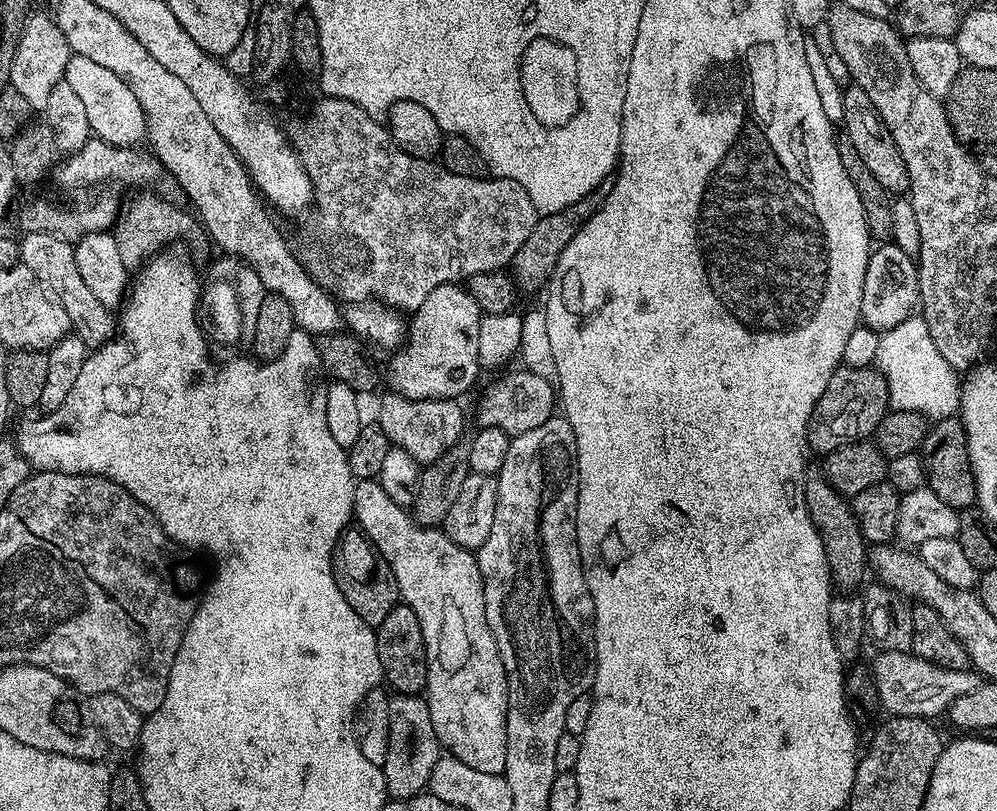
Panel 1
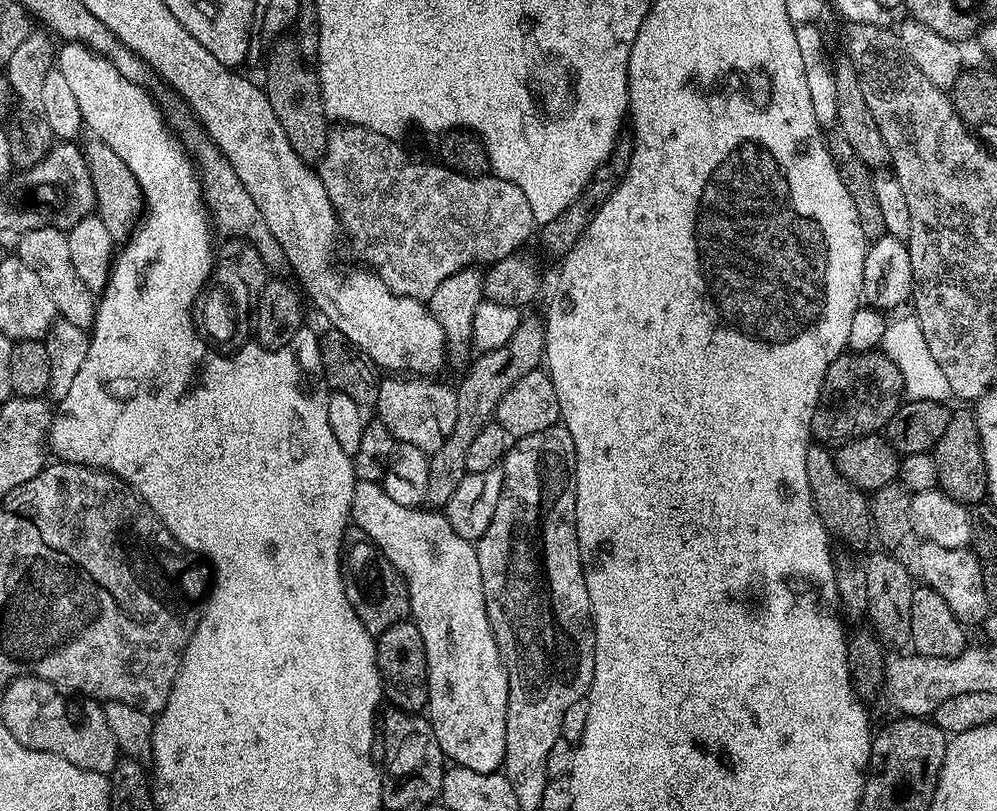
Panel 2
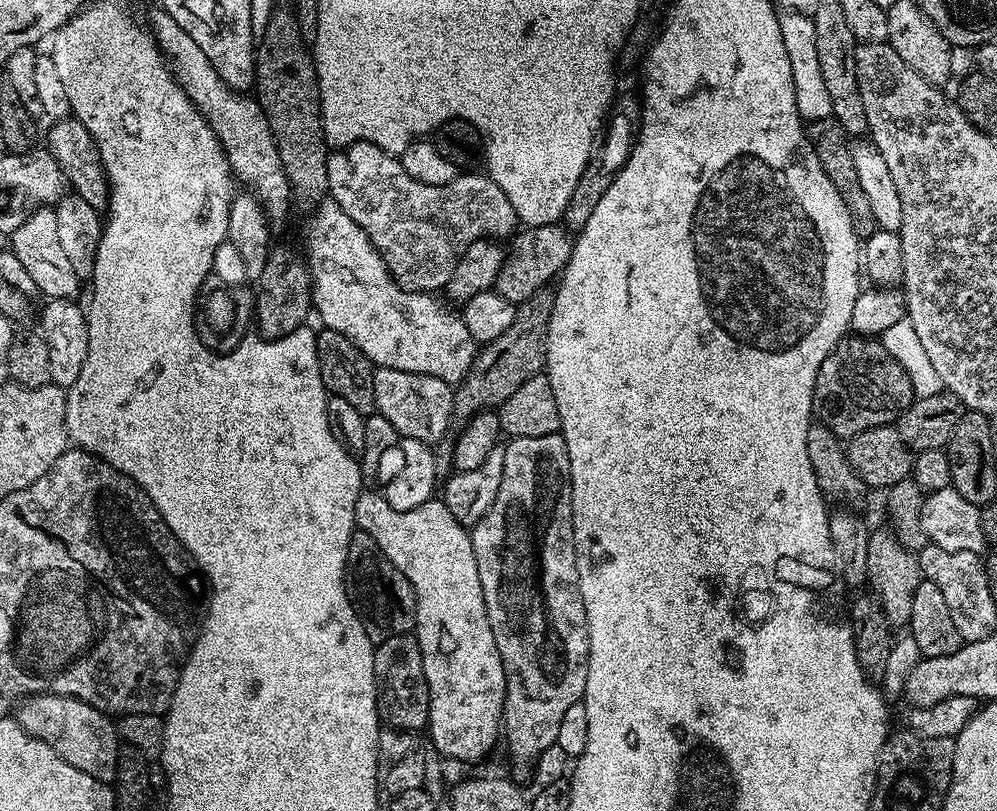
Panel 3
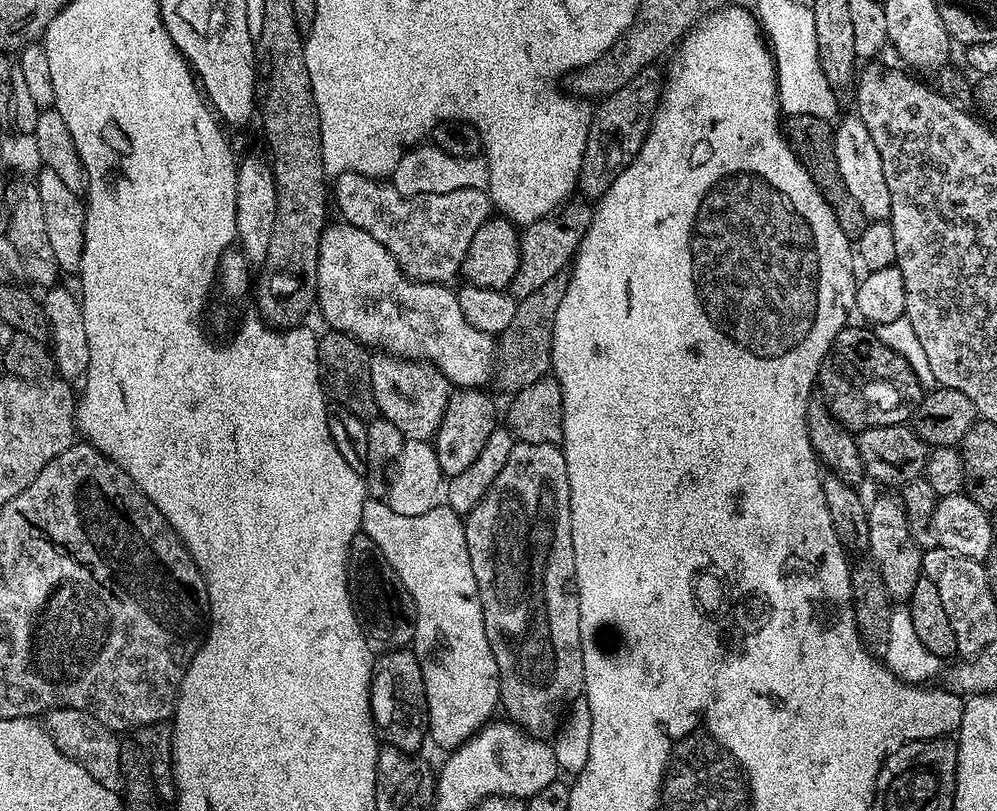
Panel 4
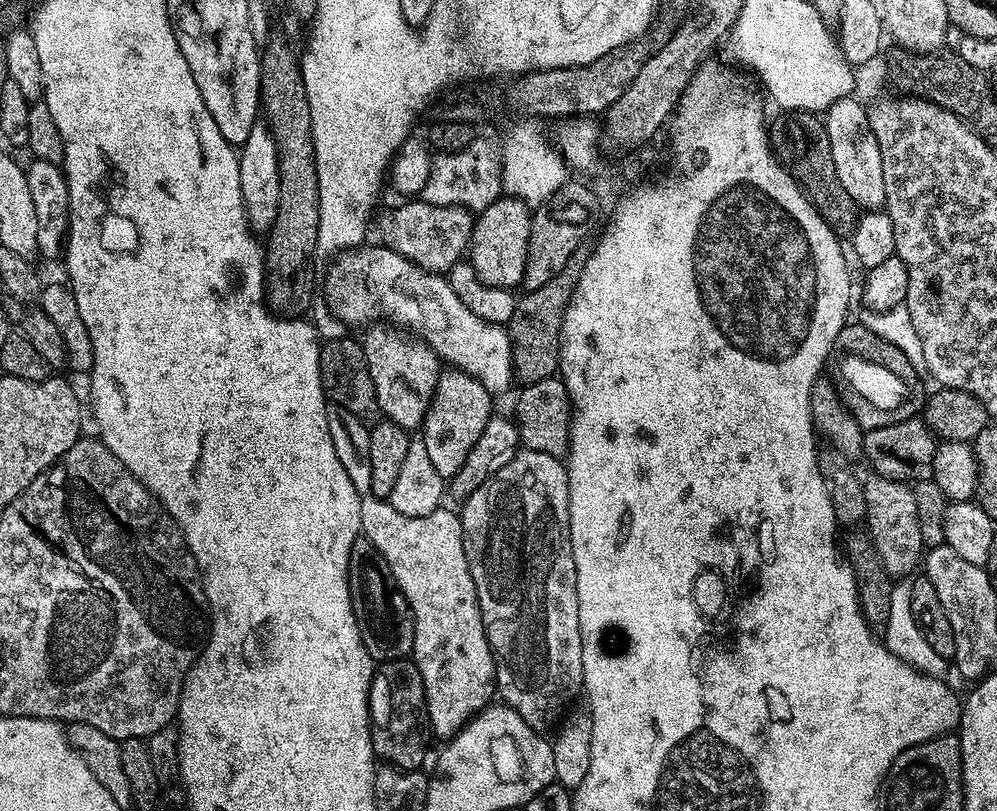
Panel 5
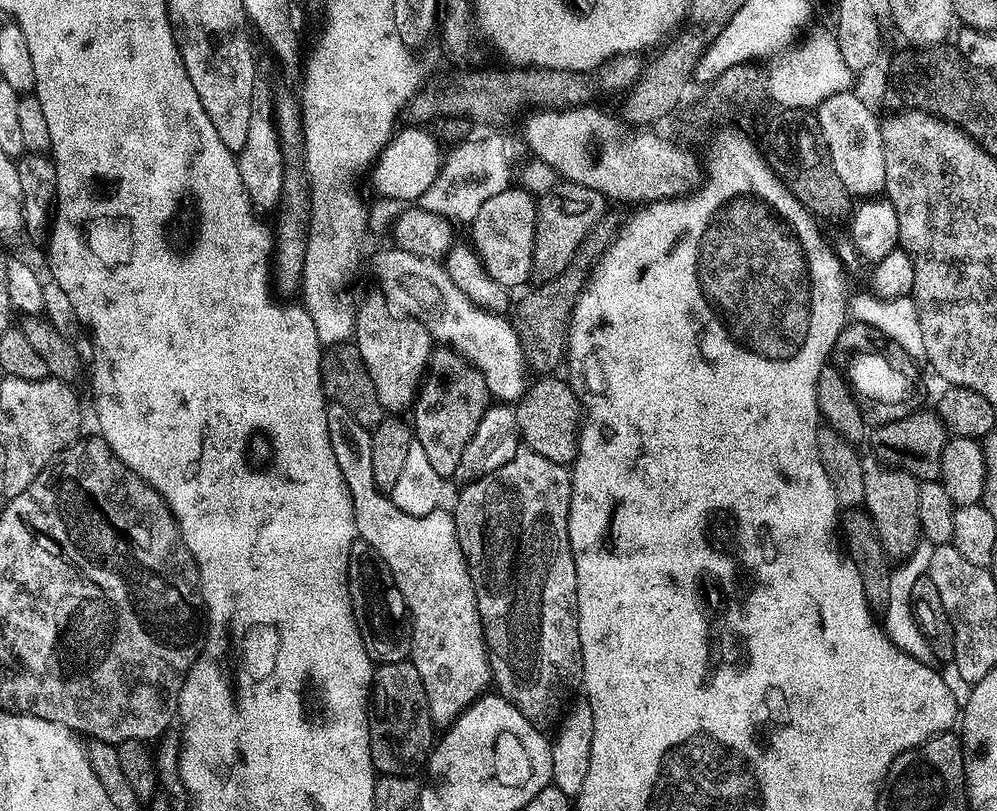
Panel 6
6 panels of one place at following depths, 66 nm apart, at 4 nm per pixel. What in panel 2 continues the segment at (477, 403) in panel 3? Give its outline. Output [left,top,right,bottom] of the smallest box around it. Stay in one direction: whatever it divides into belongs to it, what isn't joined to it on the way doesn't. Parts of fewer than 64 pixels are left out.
[426,315,544,506]

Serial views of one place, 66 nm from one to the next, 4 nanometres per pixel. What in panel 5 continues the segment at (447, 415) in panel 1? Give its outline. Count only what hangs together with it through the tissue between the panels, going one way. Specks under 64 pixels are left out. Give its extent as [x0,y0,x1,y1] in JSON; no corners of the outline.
[362,323,442,429]

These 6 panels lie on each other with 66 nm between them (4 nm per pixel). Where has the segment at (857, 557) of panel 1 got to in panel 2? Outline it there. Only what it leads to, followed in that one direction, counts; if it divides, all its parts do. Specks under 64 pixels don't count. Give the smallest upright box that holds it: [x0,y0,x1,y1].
[806,442,873,550]

